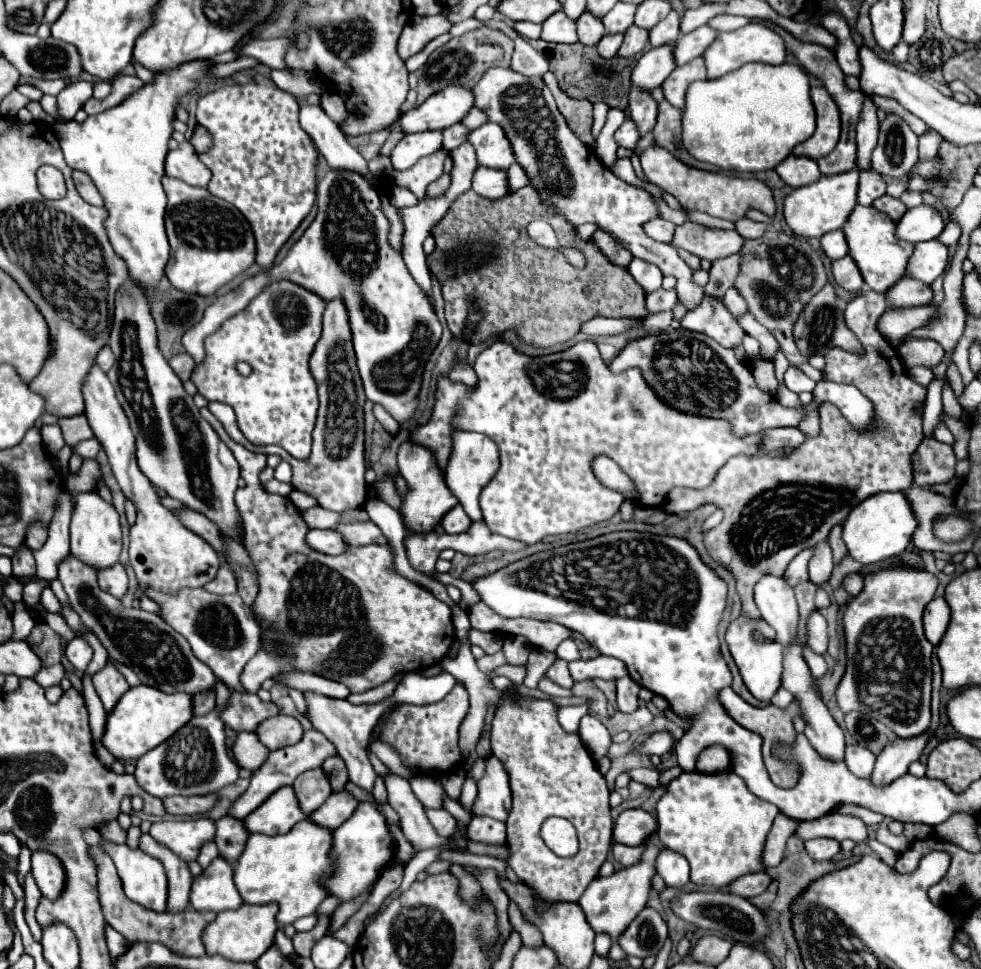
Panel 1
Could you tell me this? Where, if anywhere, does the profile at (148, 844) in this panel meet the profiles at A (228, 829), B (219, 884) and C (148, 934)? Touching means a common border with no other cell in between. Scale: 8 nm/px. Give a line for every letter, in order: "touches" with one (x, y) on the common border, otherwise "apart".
A: apart
B: touches (190, 891)
C: touches (177, 911)

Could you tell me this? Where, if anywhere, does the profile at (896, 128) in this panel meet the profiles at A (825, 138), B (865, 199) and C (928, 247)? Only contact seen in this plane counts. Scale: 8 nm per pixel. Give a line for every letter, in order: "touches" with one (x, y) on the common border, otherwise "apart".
A: apart
B: touches (877, 171)
C: apart

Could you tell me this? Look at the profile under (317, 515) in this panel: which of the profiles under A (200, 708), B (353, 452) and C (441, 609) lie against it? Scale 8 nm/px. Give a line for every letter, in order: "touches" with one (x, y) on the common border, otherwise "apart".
A: apart
B: touches (329, 510)
C: touches (304, 521)

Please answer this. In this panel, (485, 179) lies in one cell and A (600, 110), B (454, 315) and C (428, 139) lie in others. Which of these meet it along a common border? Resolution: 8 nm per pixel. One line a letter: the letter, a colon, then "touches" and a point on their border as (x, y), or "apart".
A: apart
B: touches (488, 197)
C: apart

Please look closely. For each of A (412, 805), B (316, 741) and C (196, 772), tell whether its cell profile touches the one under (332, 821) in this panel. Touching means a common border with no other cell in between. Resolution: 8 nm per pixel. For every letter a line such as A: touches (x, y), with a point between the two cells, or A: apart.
A: apart
B: apart
C: apart

